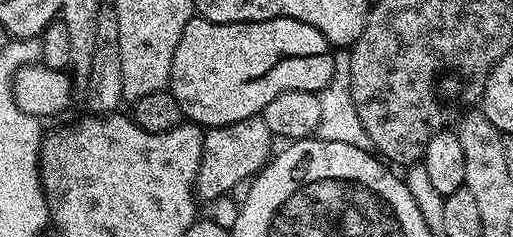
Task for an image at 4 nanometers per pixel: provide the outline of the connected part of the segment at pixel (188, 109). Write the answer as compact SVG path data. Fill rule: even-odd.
M193 16L174 50L170 89L189 123L211 128L263 115L266 104L270 104L274 96L282 96L282 92L322 91L332 83L335 72L336 60L326 36L302 20L271 18L261 22L208 22Z

